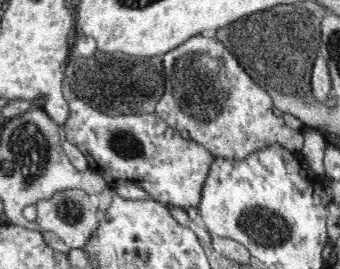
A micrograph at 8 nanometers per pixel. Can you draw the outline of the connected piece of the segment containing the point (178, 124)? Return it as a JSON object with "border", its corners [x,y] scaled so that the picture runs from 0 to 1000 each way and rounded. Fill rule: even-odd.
{"border":[[[632,126],[562,134],[485,193],[479,253],[491,268],[485,342],[465,364],[456,416],[497,468],[550,491],[629,587],[715,595],[809,532],[885,576],[897,543],[885,491],[838,465],[806,401],[800,357],[721,268]]]}

